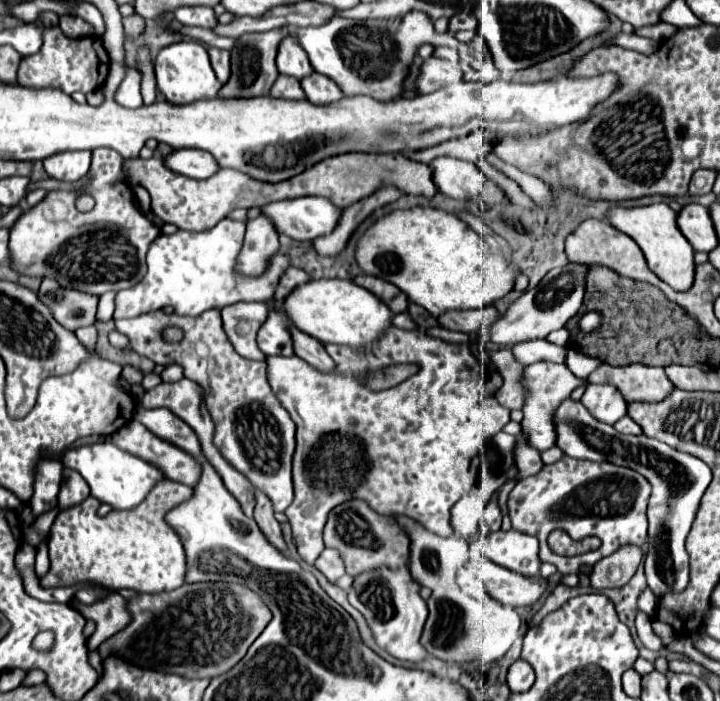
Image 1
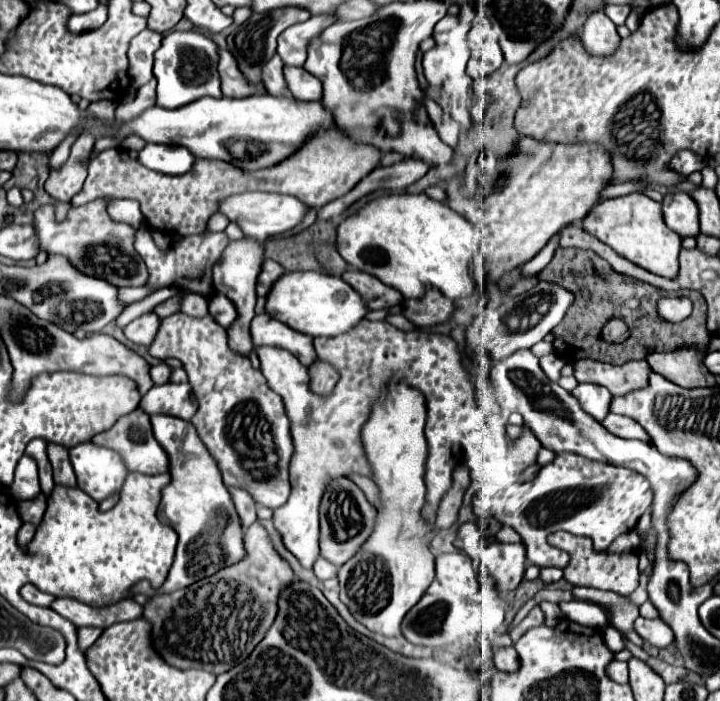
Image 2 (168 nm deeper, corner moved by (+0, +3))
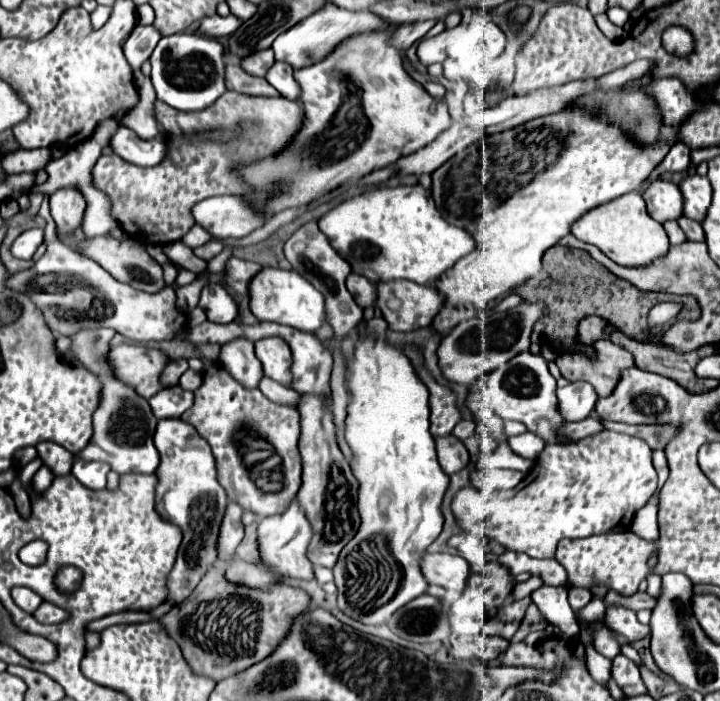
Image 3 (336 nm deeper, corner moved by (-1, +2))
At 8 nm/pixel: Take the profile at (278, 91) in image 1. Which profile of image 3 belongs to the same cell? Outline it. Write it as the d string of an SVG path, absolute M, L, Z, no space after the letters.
M265 49L261 53L251 53L249 57L241 59L241 67L245 71L249 71L251 75L255 75L255 77L265 77L265 73L273 65L273 61L275 61L273 49Z

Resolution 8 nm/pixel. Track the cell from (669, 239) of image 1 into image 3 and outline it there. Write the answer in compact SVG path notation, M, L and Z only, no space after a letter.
M631 191L621 195L597 209L591 209L581 217L581 221L573 223L571 231L577 239L599 247L611 261L623 267L643 267L653 259L665 255L669 251L669 239L661 223L651 219L645 207L645 199L639 191Z

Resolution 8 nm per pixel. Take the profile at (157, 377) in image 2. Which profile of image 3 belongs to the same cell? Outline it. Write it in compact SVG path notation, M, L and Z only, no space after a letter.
M181 357L181 359L177 359L177 361L171 361L171 363L167 365L167 369L163 371L161 383L163 383L165 387L175 385L175 383L179 381L181 373L183 373L183 371L187 371L187 369L189 369L189 363L187 363L187 359L185 359L185 357Z

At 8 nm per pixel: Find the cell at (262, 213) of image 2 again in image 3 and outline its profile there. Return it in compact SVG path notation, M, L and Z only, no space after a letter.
M237 195L209 197L193 205L191 209L195 225L201 225L215 239L245 237L261 227L267 217L257 213L247 201Z

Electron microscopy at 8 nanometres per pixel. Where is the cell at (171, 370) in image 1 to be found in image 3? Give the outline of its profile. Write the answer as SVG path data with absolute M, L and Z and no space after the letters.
M187 369L187 371L181 375L179 385L181 385L183 389L195 391L195 389L199 389L199 385L201 385L201 375L199 375L199 373L195 373L193 369Z

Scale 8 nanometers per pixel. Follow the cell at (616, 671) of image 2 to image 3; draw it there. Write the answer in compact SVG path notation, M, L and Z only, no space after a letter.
M585 645L585 653L587 653L587 669L591 673L591 677L597 683L605 683L611 679L611 661L607 657L603 657L601 653L597 653L593 649L593 645Z

